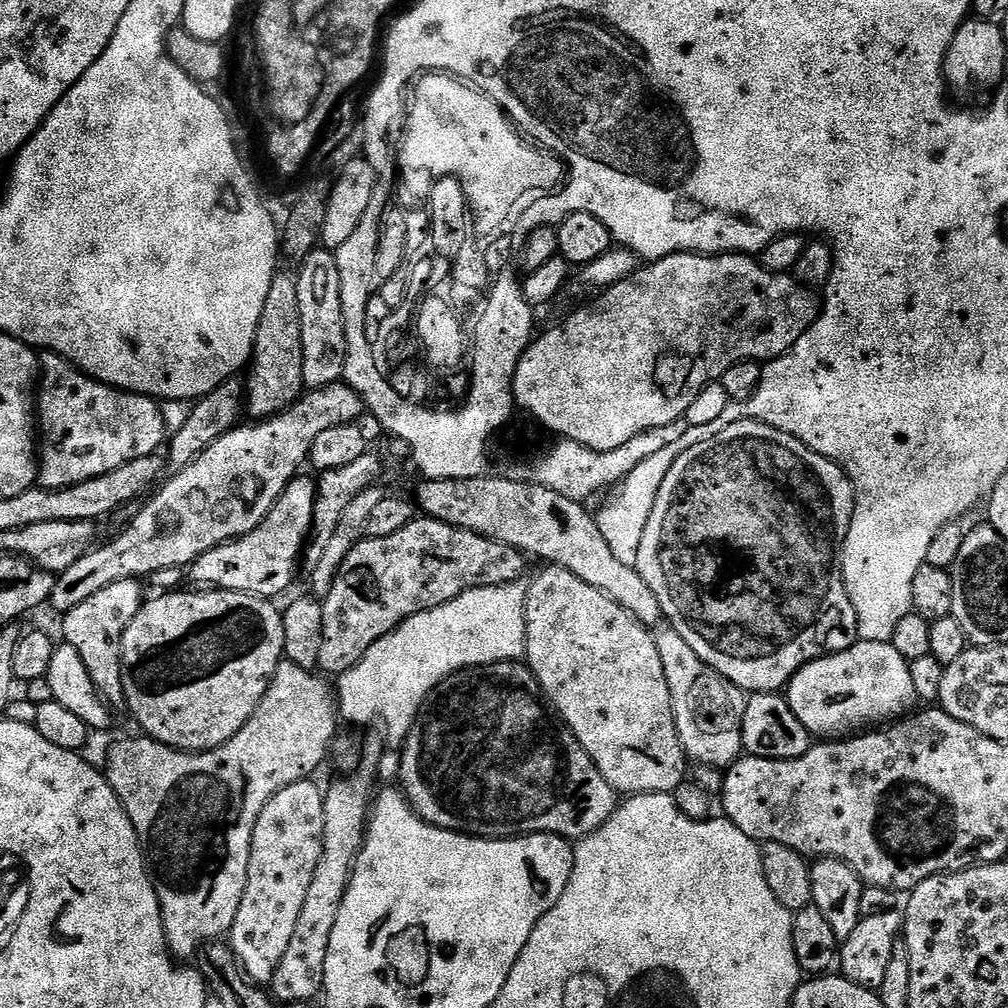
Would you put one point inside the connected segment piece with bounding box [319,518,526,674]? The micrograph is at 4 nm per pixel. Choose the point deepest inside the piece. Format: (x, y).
(384, 581)

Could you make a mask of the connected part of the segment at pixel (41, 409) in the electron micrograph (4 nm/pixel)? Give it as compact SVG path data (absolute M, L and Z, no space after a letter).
M45 351L39 357L38 364L39 487L55 490L81 484L90 478L110 474L110 470L118 470L118 466L126 466L126 462L134 462L134 458L161 451L166 440L164 415L160 413L160 404L153 397L137 396L134 392L121 392L119 388L101 384L55 352Z

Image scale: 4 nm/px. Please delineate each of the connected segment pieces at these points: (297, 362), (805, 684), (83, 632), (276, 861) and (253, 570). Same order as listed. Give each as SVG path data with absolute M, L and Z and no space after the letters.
M277 271L270 282L270 294L266 294L266 306L262 306L262 318L258 322L256 341L252 347L250 367L246 379L246 412L252 418L267 418L278 416L288 411L306 389L304 386L304 370L302 368L302 318L298 314L298 286L293 273Z
M860 640L844 651L807 661L788 681L786 699L798 722L813 737L825 741L844 738L869 726L895 721L917 707L908 665L891 642Z
M136 578L110 582L106 590L98 590L98 594L86 598L86 602L74 606L74 610L63 613L62 616L63 643L74 646L74 650L78 650L78 656L86 662L86 668L90 670L92 685L105 701L113 705L125 703L122 686L122 638L126 634L126 626L134 622L145 599L144 588L140 584L143 583Z
M315 779L299 780L290 786L286 786L282 790L278 790L278 794L274 794L270 798L270 802L266 802L266 806L262 810L262 814L258 814L258 822L254 826L254 834L252 835L252 845L250 846L250 866L248 867L248 877L246 878L246 890L240 899L238 906L238 914L234 918L234 926L230 933L230 947L232 953L236 956L236 961L240 963L249 980L257 986L271 985L274 978L274 970L278 970L278 962L282 962L282 954L286 954L286 946L290 946L290 937L294 934L294 925L298 923L298 913L302 911L302 902L306 898L306 894L310 887L310 881L314 879L314 870L318 866L318 858L322 858L322 810L324 809L325 789L319 788L315 784Z
M305 474L297 475L295 480L291 480L290 483L286 486L286 490L280 497L276 499L275 506L272 507L268 512L268 516L264 519L263 522L259 524L259 526L252 531L250 534L246 534L245 536L239 536L236 540L227 540L224 544L219 544L217 548L212 548L206 554L202 554L199 556L196 561L190 566L190 572L192 572L192 580L193 585L196 586L215 586L217 589L226 591L226 592L249 592L251 596L263 596L265 598L277 598L276 596L280 596L284 591L287 590L288 587L292 584L292 579L296 576L296 564L298 568L298 561L302 556L302 549L311 533L312 530L312 519L314 518L314 502L316 501L316 480L313 477L304 476Z

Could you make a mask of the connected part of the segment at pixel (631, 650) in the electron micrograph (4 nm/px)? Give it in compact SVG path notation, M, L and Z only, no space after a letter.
M555 566L541 569L540 576L527 585L528 597L524 603L526 663L536 675L539 691L554 712L556 707L555 715L562 724L564 719L563 727L578 738L602 778L606 778L617 793L671 793L680 780L686 757L676 729L670 686L666 686L666 670L662 670L655 635L618 602L582 582L582 578L570 574L570 570Z

